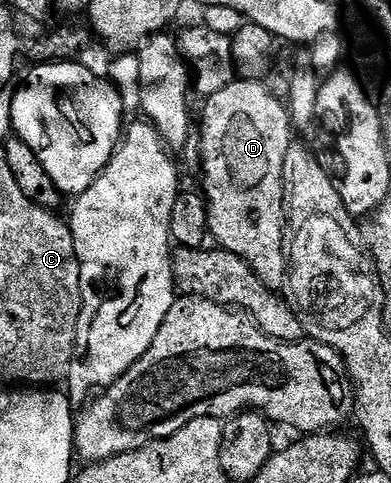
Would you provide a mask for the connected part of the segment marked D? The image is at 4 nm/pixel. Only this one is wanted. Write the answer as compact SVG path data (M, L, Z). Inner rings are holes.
M235 78L220 94L212 94L202 112L202 136L200 135L200 160L206 164L206 209L210 223L210 236L217 247L236 254L248 262L248 266L276 293L288 284L286 263L286 218L282 214L282 179L284 178L284 154L292 143L292 125L287 105L268 94L265 83L257 80Z

